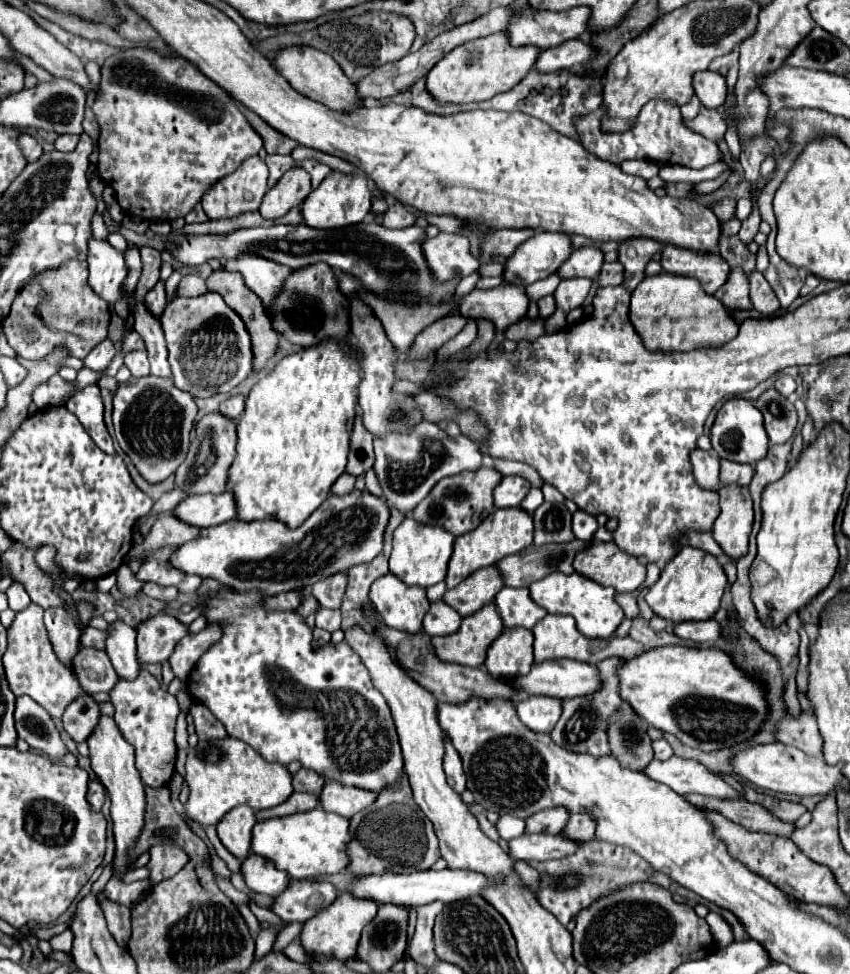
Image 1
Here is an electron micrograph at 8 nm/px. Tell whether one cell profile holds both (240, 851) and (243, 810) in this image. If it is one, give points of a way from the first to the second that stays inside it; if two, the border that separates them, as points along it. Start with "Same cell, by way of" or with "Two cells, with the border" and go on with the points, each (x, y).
Same cell, by way of (238, 836), (236, 815)

